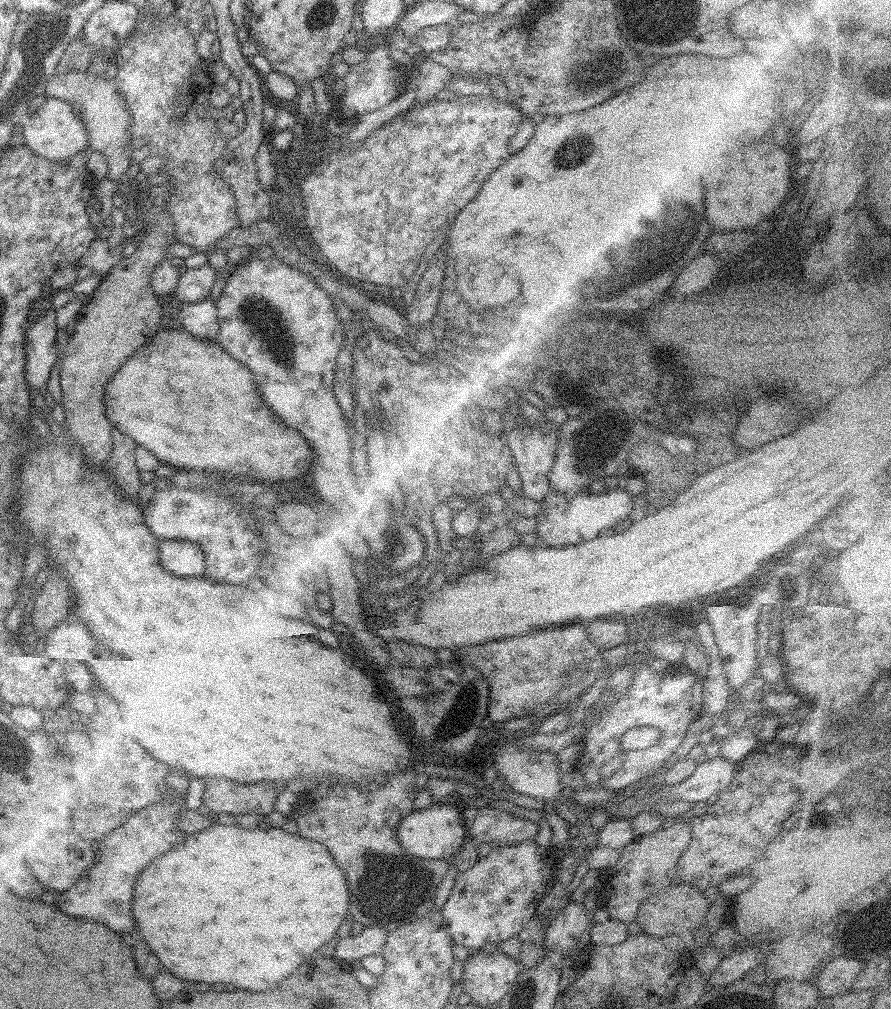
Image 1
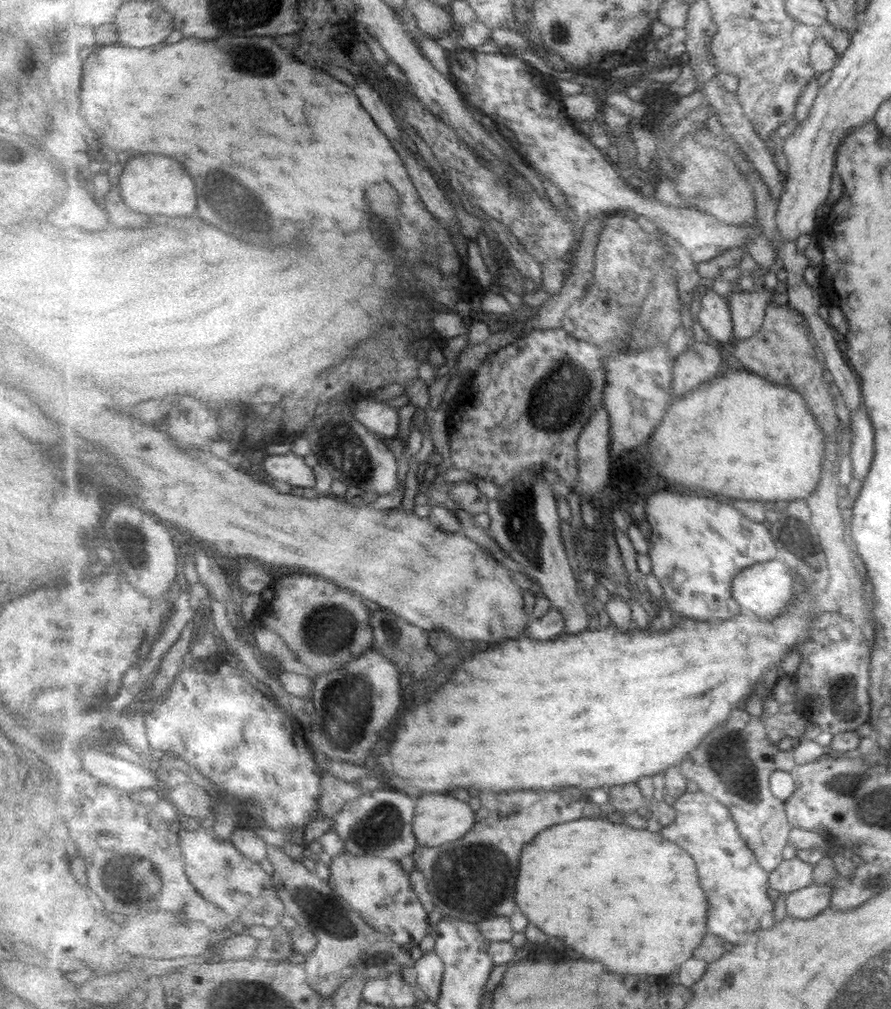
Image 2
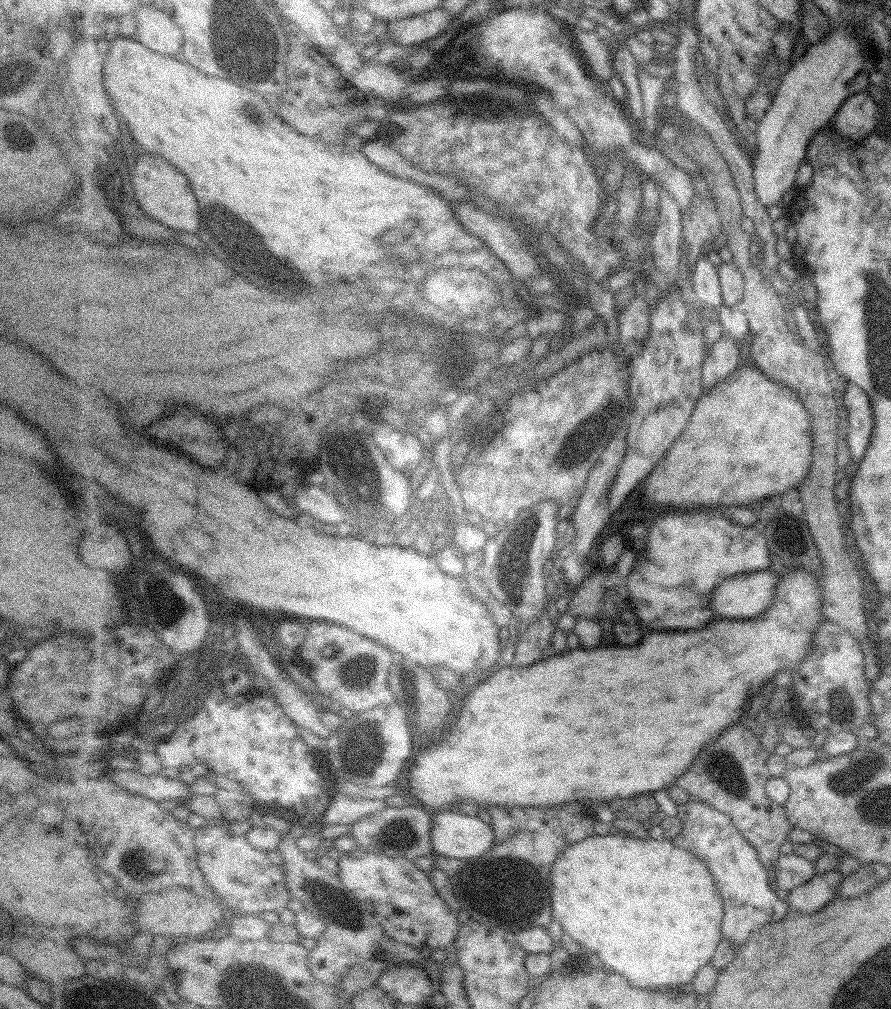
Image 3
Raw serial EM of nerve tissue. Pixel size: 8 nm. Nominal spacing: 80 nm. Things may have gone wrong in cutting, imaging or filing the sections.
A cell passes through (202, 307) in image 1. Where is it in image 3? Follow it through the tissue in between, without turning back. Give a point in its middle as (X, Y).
(721, 361)

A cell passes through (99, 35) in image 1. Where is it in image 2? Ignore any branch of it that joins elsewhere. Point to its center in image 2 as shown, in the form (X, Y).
(809, 10)

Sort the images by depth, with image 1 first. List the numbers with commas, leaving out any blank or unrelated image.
1, 3, 2

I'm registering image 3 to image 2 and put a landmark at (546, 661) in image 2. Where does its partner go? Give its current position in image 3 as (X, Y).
(524, 689)

